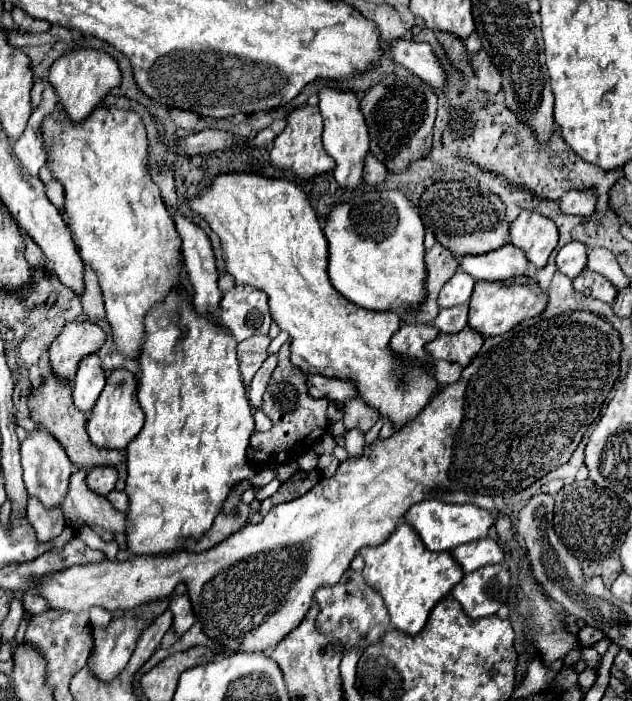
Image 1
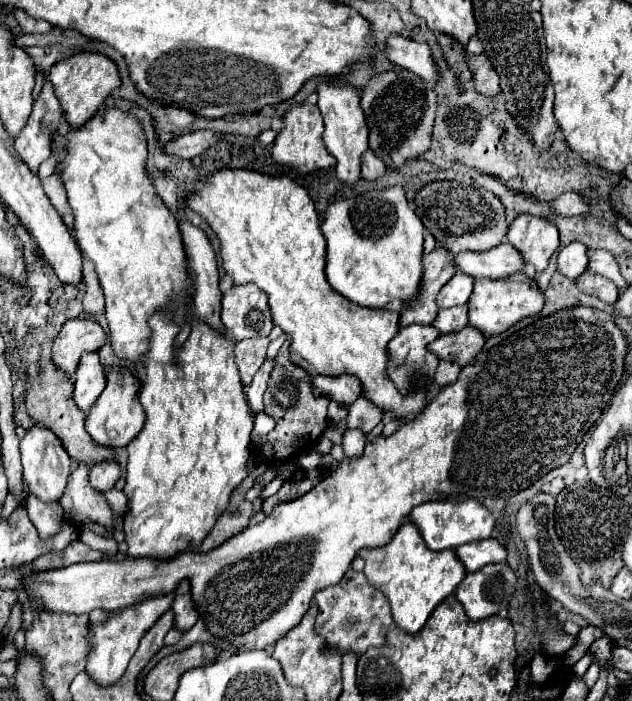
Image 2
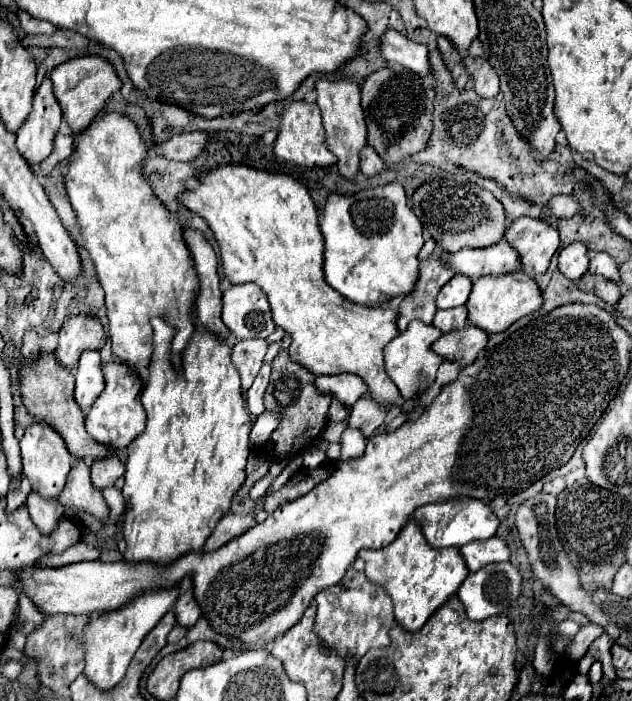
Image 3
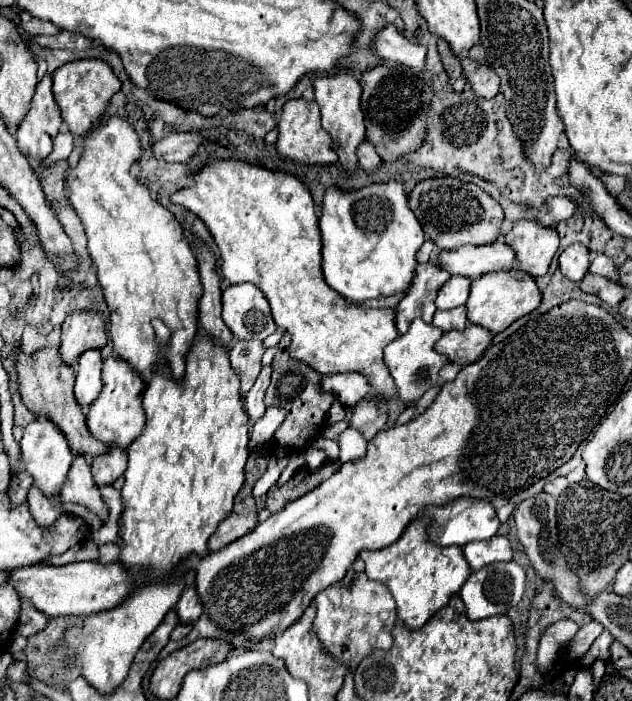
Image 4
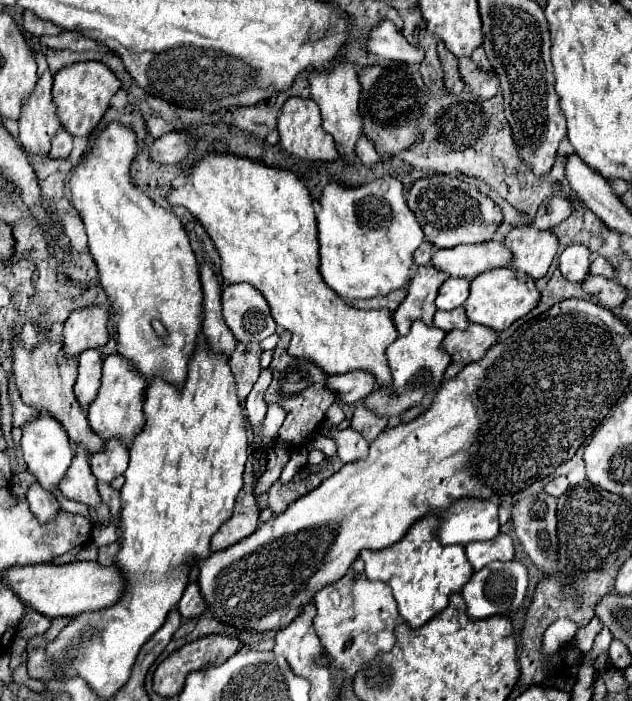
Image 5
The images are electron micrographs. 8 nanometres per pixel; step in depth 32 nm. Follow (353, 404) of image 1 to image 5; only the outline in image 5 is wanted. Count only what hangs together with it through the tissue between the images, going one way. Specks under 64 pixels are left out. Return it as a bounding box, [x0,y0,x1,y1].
[352,406,388,442]

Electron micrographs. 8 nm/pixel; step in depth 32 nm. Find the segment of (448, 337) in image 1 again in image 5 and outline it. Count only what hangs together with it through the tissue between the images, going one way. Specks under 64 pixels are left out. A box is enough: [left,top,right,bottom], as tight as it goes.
[444,324,498,364]

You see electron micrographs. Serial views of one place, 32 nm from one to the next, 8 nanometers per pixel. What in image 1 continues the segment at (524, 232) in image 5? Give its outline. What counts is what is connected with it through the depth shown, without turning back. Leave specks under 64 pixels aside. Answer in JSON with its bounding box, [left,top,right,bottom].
[510,210,558,268]

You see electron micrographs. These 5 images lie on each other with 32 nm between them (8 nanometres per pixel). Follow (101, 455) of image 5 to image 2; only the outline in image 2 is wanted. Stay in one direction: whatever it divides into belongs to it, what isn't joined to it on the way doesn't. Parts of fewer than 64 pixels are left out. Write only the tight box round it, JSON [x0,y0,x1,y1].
[90,460,122,492]

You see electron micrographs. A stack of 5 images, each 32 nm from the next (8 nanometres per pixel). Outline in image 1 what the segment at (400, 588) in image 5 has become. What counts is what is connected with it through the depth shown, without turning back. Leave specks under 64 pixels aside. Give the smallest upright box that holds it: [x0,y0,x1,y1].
[360,524,464,636]

